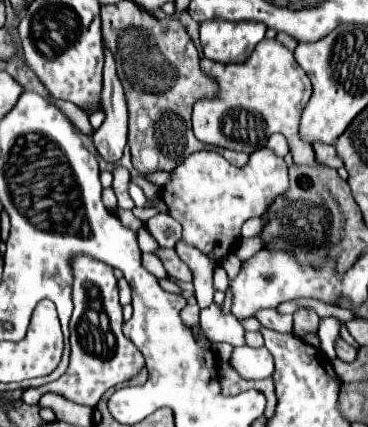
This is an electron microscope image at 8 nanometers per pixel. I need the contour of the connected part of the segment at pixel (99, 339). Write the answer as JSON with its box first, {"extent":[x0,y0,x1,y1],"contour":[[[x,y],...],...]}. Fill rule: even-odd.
{"extent":[22,254,144,407],"contour":[[[84,254],[73,258],[71,266],[74,271],[74,313],[70,319],[70,339],[80,341],[70,341],[70,365],[58,381],[48,383],[46,387],[24,389],[22,399],[26,405],[36,405],[44,393],[58,393],[74,403],[94,407],[110,387],[132,379],[144,367],[142,353],[122,335],[122,305],[118,303],[118,287],[112,267]]]}

